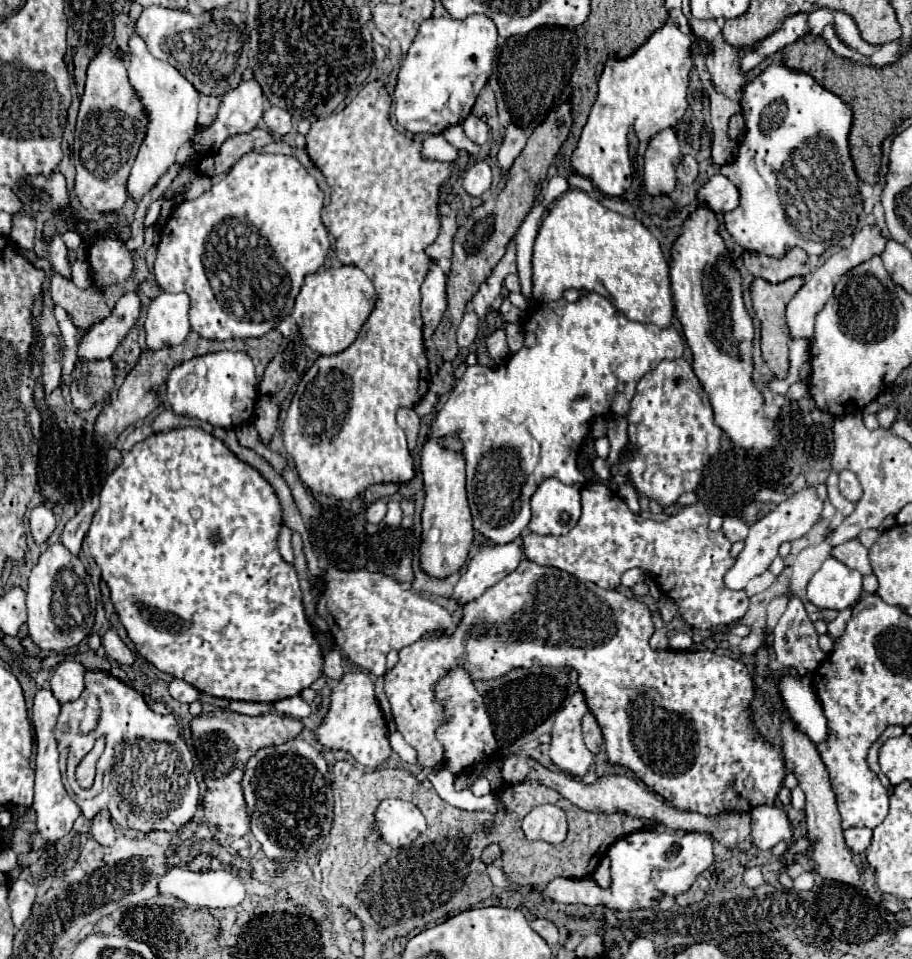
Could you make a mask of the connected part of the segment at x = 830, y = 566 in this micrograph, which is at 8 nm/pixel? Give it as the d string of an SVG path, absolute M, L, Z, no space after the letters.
M829 557L807 583L805 597L819 609L841 611L857 603L861 595L861 579L863 575L859 571Z

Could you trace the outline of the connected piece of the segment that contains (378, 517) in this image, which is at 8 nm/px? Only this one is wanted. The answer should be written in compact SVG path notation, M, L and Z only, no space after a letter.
M379 499L379 501L375 501L375 503L371 503L371 505L367 507L365 519L367 519L369 523L381 523L383 517L385 517L385 513L387 513L387 503Z

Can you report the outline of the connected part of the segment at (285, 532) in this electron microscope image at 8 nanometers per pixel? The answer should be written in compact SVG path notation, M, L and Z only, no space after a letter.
M283 525L281 533L279 533L279 551L281 553L293 553L293 549L291 549L291 535L293 535L293 531Z

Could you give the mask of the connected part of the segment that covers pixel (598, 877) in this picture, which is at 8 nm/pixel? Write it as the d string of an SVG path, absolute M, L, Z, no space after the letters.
M601 859L599 867L593 871L593 877L601 887L609 887L609 859Z

